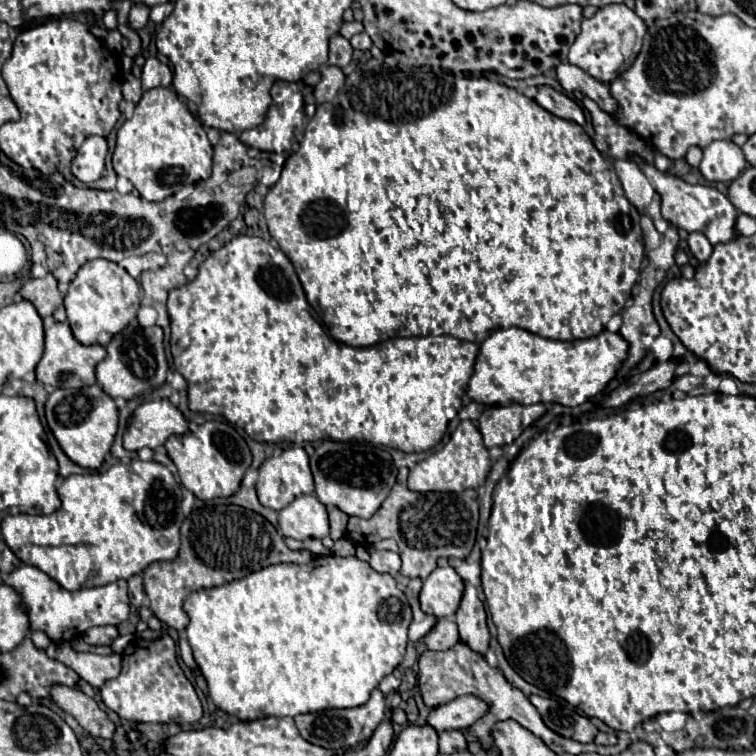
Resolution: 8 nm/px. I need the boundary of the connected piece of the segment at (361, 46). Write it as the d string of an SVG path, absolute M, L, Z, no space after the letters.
M360 32L360 34L352 36L352 38L350 38L350 44L352 44L352 48L356 48L356 50L370 50L370 48L372 48L372 40L370 40L370 36L368 36L366 32Z

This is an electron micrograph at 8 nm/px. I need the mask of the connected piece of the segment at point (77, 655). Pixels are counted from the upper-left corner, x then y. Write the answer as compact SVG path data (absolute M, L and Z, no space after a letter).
M52 642L47 655L60 660L68 668L72 668L82 680L86 680L92 688L100 688L106 680L112 680L120 674L120 654L100 656L92 652L74 652L68 642Z

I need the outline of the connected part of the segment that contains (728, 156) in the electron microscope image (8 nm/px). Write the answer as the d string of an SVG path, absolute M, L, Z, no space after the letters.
M714 140L704 148L700 172L708 182L730 182L746 168L740 146L730 140Z

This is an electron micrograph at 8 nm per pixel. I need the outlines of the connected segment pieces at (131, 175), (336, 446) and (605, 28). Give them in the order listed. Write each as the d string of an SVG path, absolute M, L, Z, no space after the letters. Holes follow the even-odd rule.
M152 88L142 94L142 100L134 108L134 116L120 126L112 154L112 166L118 176L124 176L134 184L144 200L158 202L178 192L184 184L208 180L208 176L212 174L212 146L200 120L188 110L186 102L182 102L174 90Z
M324 440L310 456L310 468L318 500L324 506L336 506L348 516L358 518L370 518L380 508L398 474L390 452L384 446L372 446L368 442Z
M608 4L604 8L598 8L598 12L592 18L582 20L582 32L578 34L578 38L570 46L568 62L578 66L578 68L582 68L592 78L596 78L596 80L606 84L606 82L616 78L620 72L624 72L632 64L632 60L640 52L644 34L646 34L646 24L642 22L642 18L636 16L634 10L630 10L626 4ZM630 28L636 34L636 40L632 44L632 54L622 54L622 34L626 30L630 30Z

